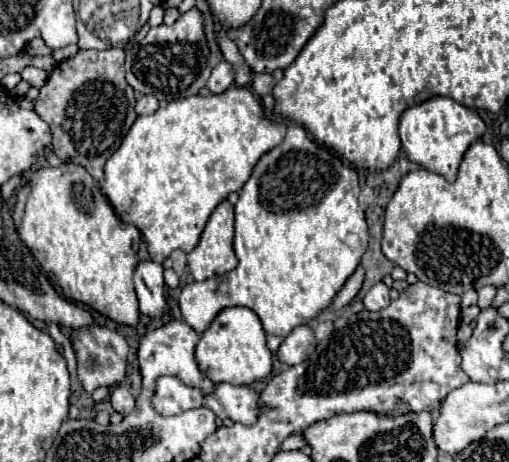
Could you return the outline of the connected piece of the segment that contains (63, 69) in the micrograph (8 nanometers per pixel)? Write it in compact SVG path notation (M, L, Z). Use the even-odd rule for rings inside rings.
M110 47L106 51L96 51L96 49L80 51L76 57L58 63L54 67L48 81L40 87L38 99L34 101L34 111L50 125L54 153L62 161L72 159L74 163L82 165L96 181L104 179L104 163L120 147L122 139L126 137L126 133L130 131L132 123L138 117L134 111L134 103L136 103L134 89L126 83L124 77L124 59L126 59L126 51L122 51L122 47Z

